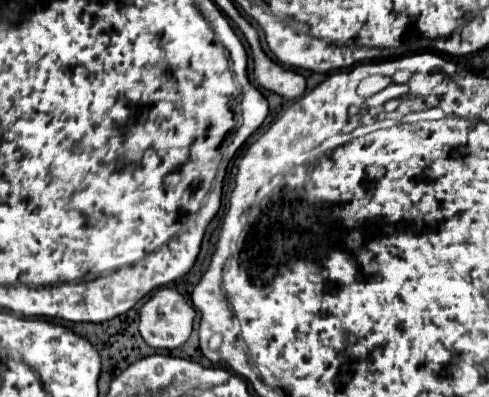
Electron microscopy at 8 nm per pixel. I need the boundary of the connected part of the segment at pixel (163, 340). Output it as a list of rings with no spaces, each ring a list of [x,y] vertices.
[[[159,288],[159,292],[155,292],[141,308],[139,332],[151,348],[173,350],[189,340],[189,336],[193,332],[195,316],[197,316],[197,312],[193,310],[193,306],[175,288]]]

